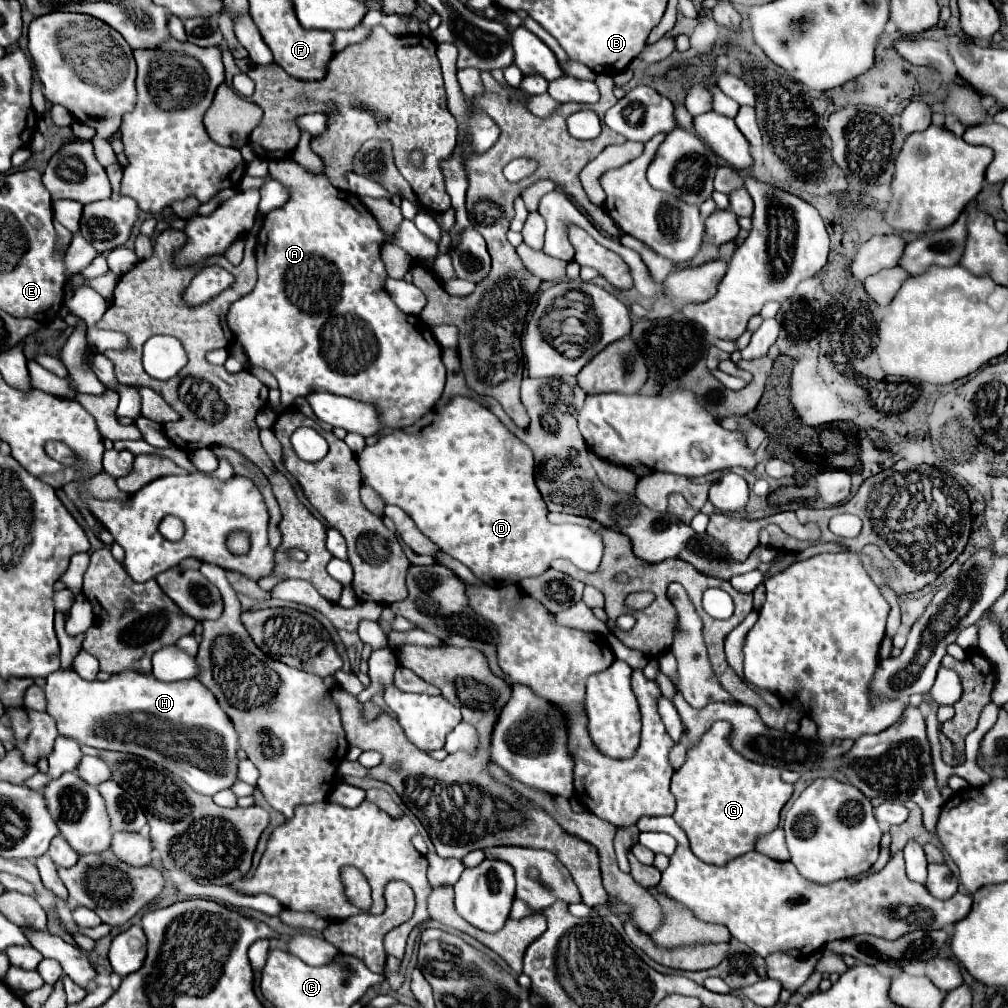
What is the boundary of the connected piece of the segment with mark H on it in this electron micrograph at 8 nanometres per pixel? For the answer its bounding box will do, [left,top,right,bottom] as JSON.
[45,669,237,795]

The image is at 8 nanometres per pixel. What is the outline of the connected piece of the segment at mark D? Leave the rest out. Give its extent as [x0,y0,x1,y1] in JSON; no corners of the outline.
[357,397,603,587]

